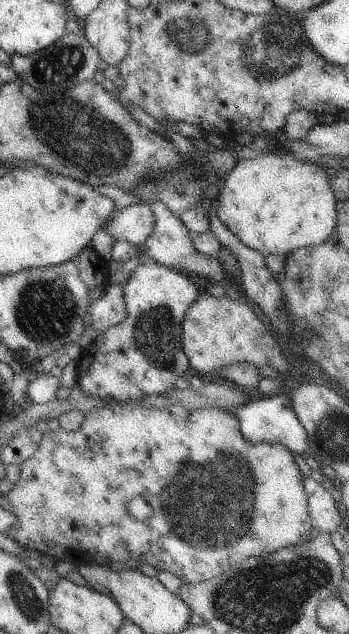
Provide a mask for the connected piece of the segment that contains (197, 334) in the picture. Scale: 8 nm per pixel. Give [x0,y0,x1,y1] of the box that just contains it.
[182,293,288,375]

